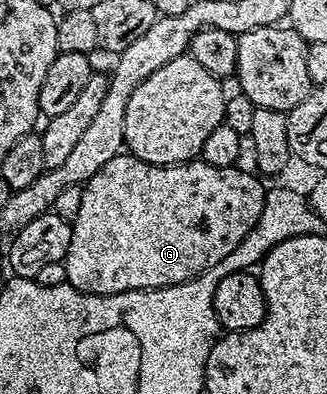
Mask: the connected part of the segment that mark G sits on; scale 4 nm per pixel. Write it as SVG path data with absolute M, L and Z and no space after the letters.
M121 153L113 157L113 161L109 161L109 165L101 168L82 188L83 196L79 199L79 208L76 209L75 219L73 218L71 223L72 243L65 258L66 282L90 295L116 295L122 291L147 291L151 287L177 285L195 279L202 271L208 271L210 267L229 257L229 253L233 253L237 245L241 245L241 241L251 232L253 225L257 225L261 217L265 187L262 187L249 172L239 170L238 166L214 167L202 161L170 165L147 163L144 159L138 159L136 155L130 153Z

